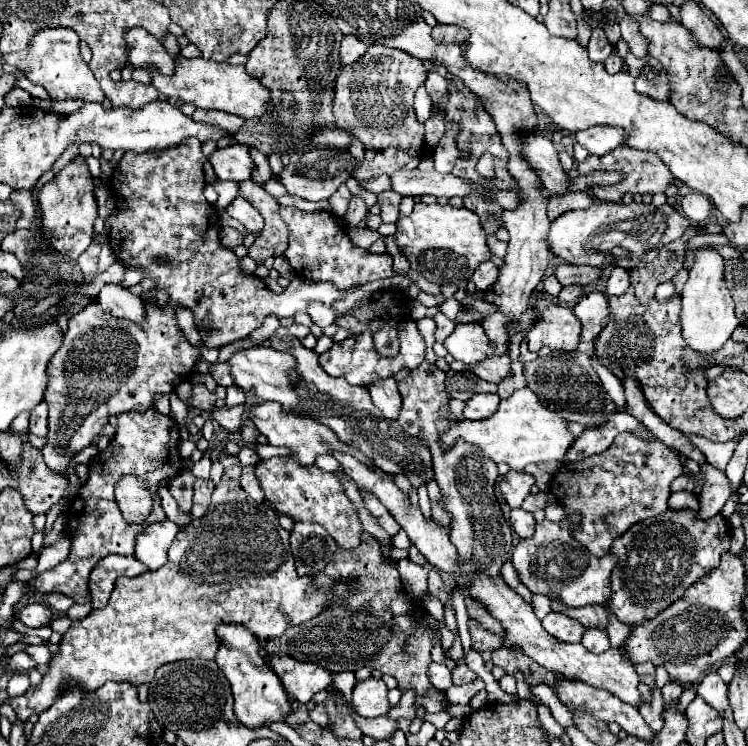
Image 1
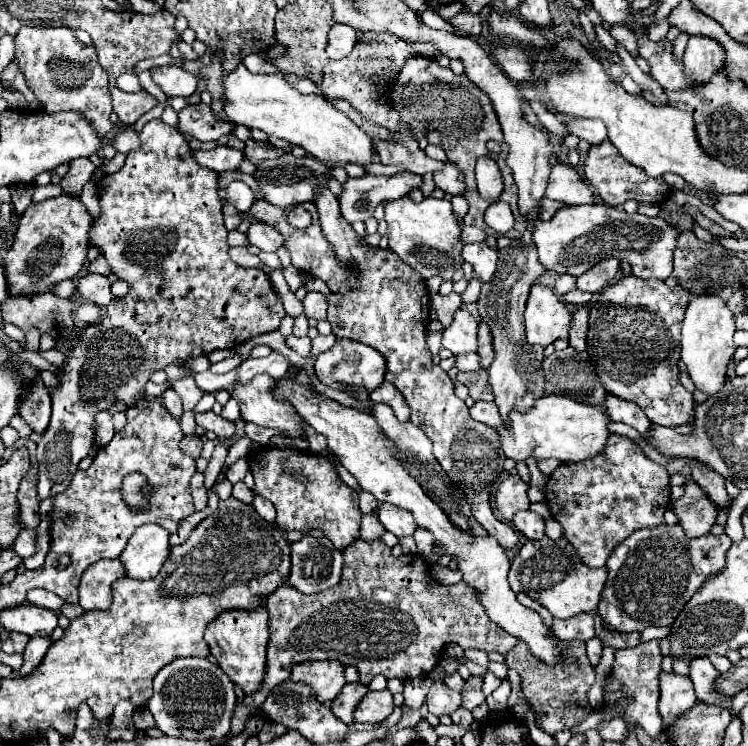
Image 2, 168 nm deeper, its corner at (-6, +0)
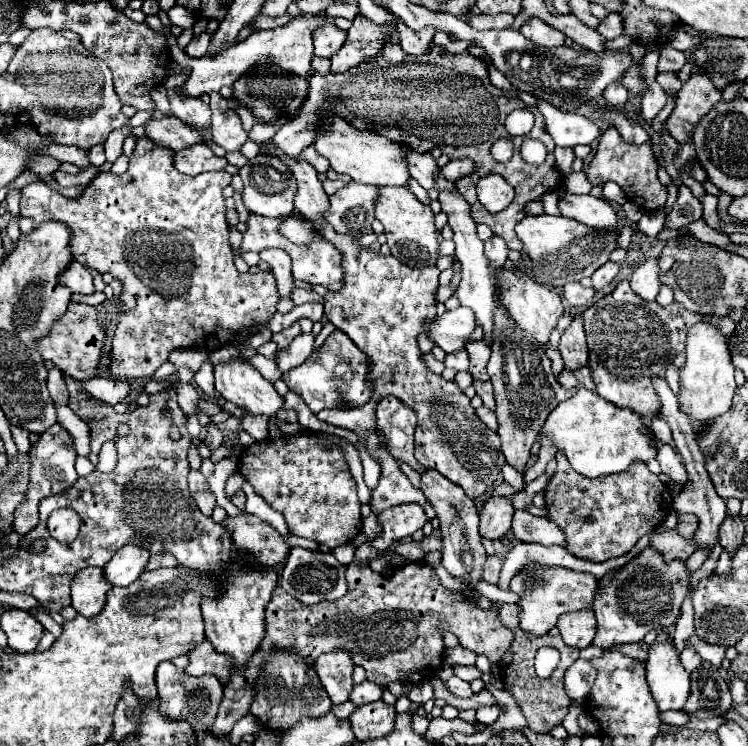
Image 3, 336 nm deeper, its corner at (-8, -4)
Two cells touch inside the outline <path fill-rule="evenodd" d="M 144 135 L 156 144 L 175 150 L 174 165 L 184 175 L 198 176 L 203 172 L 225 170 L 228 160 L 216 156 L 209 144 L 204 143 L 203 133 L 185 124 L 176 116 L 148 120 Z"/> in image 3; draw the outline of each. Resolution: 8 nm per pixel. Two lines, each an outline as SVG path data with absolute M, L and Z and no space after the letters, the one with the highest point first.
M176 116L158 120L148 120L144 135L156 144L163 145L178 152L196 144L203 143L203 133L197 128L185 124Z
M201 143L175 152L174 165L184 175L198 176L203 172L225 170L228 160L216 156L209 144Z

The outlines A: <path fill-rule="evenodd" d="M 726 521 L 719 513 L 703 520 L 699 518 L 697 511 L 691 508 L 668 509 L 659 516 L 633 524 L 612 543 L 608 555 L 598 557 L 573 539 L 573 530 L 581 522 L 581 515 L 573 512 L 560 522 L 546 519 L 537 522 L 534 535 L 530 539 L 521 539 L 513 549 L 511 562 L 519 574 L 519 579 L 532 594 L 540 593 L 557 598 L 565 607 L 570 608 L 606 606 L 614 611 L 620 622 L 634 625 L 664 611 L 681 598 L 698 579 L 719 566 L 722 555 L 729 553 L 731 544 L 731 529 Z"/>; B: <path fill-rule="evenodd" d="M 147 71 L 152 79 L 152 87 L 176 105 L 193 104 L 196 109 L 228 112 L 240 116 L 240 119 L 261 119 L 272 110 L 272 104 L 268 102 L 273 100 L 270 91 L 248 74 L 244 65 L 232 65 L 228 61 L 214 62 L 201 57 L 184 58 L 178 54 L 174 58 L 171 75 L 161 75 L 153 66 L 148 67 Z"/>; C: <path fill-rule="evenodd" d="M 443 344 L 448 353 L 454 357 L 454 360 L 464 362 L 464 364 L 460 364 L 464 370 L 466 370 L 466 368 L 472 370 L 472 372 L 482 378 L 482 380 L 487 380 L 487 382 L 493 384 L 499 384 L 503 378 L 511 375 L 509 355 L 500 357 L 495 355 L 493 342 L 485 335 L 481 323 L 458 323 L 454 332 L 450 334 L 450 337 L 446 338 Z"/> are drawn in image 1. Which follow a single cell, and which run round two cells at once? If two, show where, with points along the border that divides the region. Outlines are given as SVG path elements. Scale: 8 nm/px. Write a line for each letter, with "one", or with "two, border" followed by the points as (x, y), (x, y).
A: two, border (610, 553), (616, 557), (616, 562), (610, 575), (610, 595), (606, 605)
B: one
C: two, border (494, 356), (490, 356), (478, 363), (463, 364)

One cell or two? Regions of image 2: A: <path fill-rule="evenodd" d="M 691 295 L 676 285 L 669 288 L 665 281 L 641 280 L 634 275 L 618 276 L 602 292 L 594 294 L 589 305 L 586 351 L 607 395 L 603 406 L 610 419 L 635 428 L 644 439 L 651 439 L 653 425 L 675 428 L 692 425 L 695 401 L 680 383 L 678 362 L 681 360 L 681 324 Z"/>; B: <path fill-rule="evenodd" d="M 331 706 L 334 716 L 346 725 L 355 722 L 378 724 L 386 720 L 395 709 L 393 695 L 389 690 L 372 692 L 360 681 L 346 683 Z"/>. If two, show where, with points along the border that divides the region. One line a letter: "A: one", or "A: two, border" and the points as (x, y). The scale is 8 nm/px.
A: two, border (607, 395), (611, 394), (635, 403), (653, 424)
B: two, border (368, 690), (353, 709), (352, 716), (355, 721)

